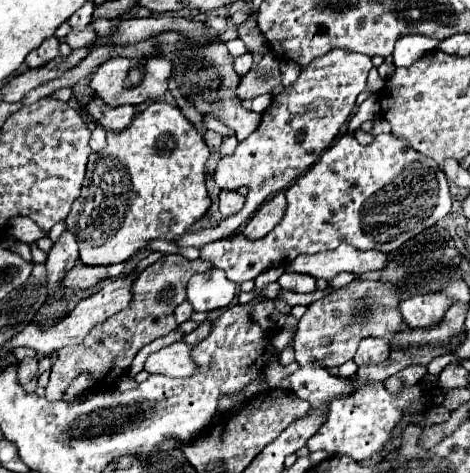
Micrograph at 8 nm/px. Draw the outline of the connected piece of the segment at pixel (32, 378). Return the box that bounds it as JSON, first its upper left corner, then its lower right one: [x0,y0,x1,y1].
[18,357,38,393]

